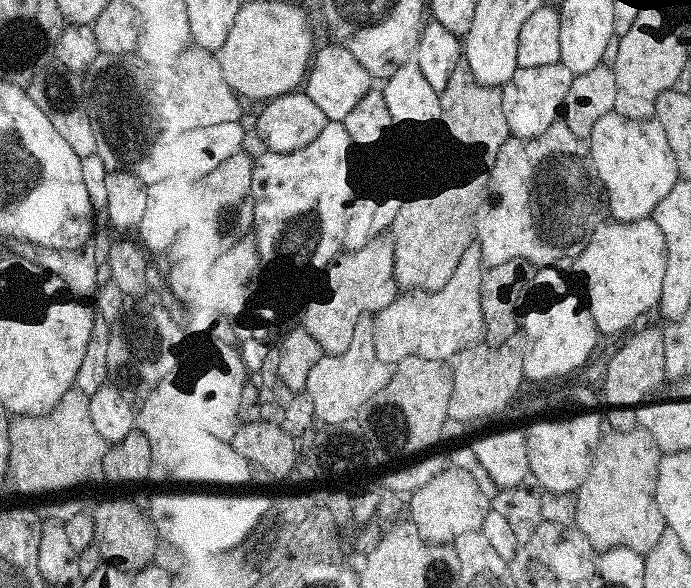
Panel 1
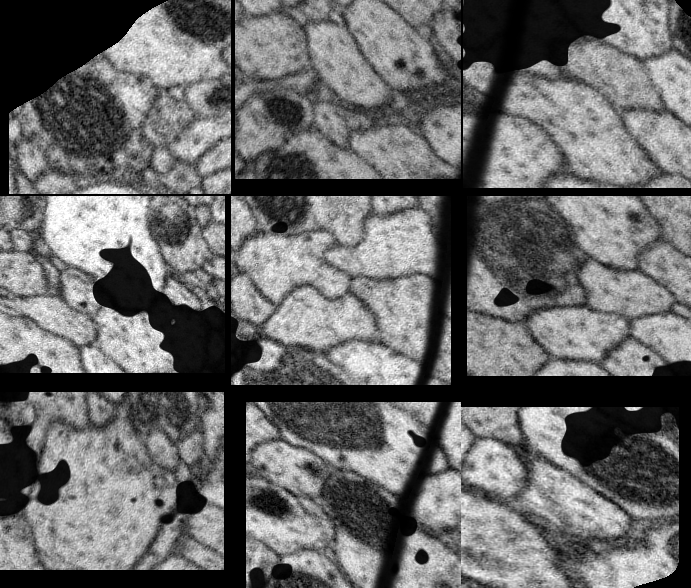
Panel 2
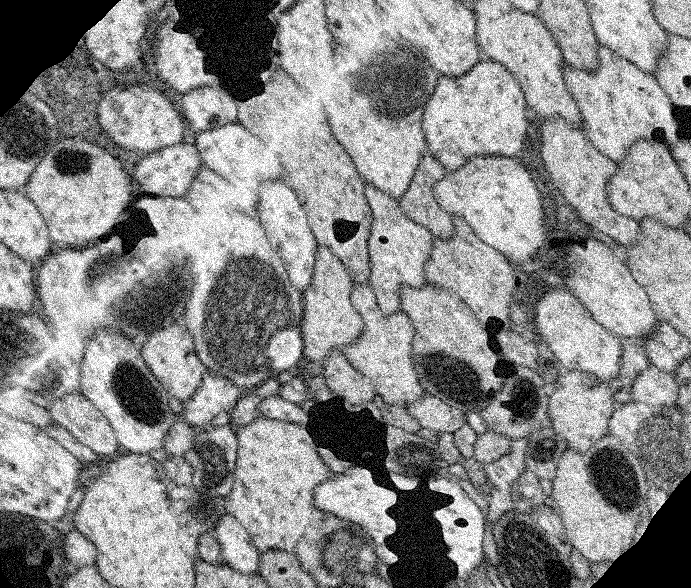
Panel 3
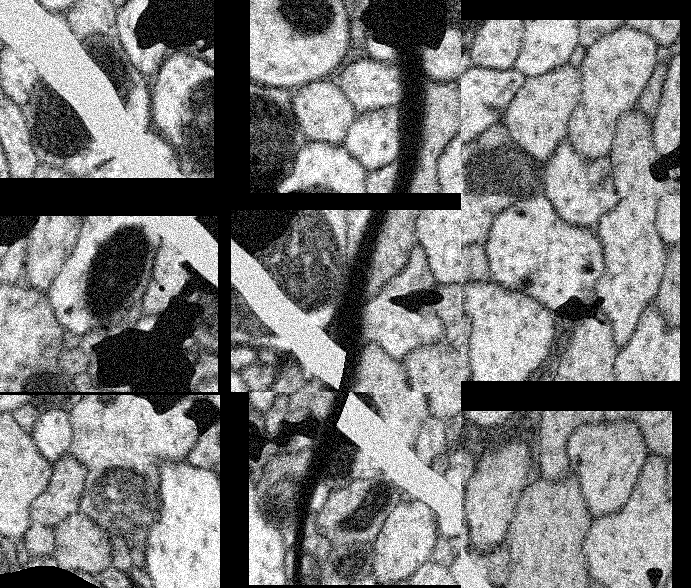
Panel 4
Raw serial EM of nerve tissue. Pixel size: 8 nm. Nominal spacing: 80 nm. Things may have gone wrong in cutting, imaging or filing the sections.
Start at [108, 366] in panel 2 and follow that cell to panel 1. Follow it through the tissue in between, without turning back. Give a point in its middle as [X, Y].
[112, 416]

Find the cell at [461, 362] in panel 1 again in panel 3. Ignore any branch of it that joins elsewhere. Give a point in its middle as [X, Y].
[481, 275]

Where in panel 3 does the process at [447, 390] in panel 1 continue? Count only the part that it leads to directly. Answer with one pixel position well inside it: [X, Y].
[460, 364]

